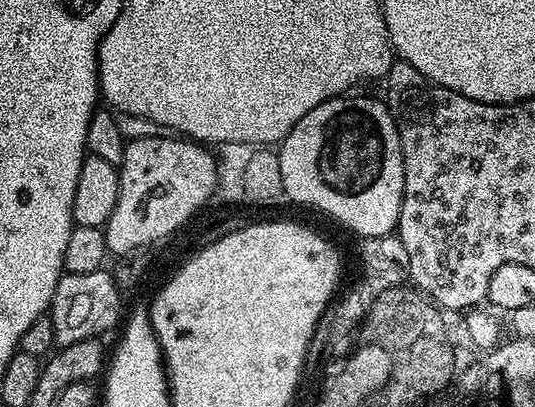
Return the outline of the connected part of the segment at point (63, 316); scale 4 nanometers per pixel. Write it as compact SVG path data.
M109 271L88 274L66 272L62 275L48 309L48 319L54 327L55 345L65 346L75 344L77 340L88 340L97 337L97 332L108 331L114 323L117 325L124 316L121 295L123 293Z

